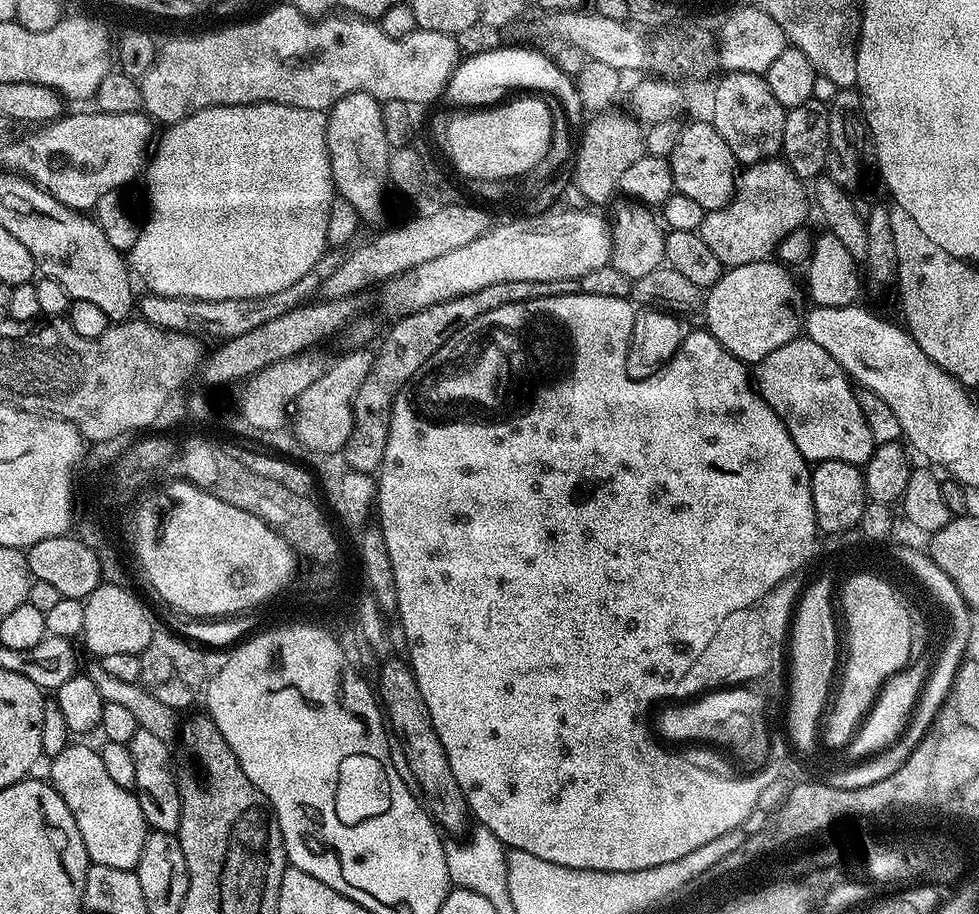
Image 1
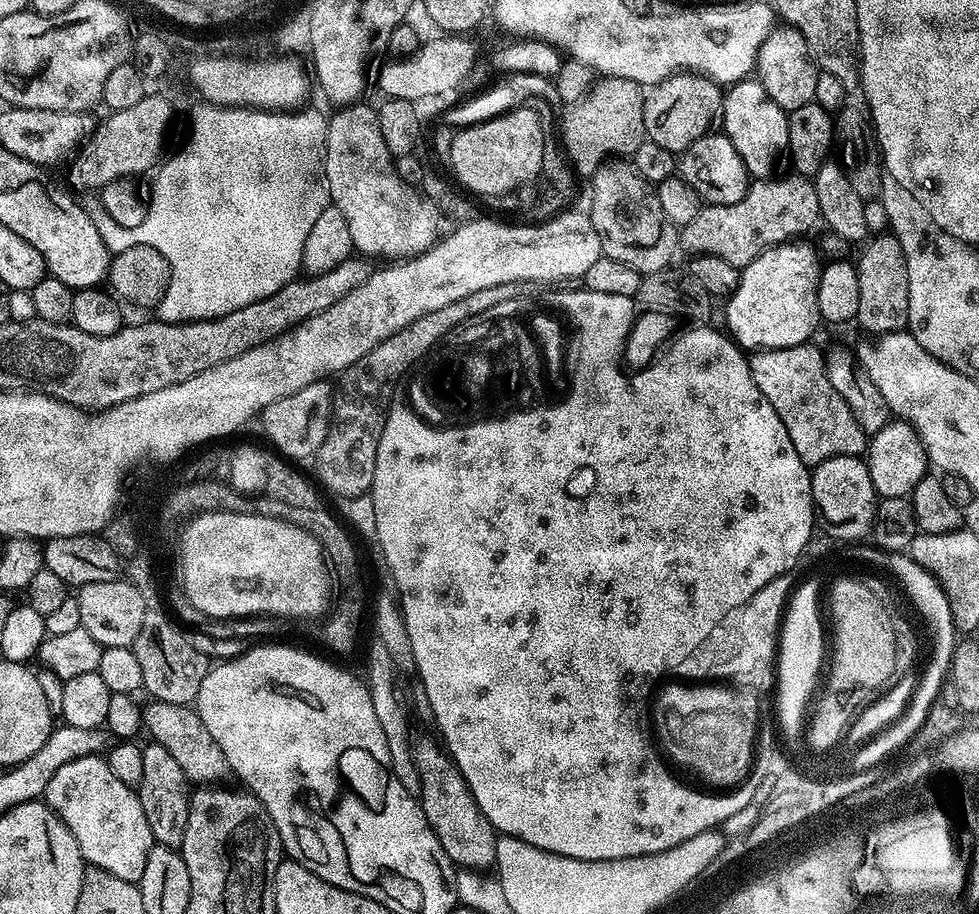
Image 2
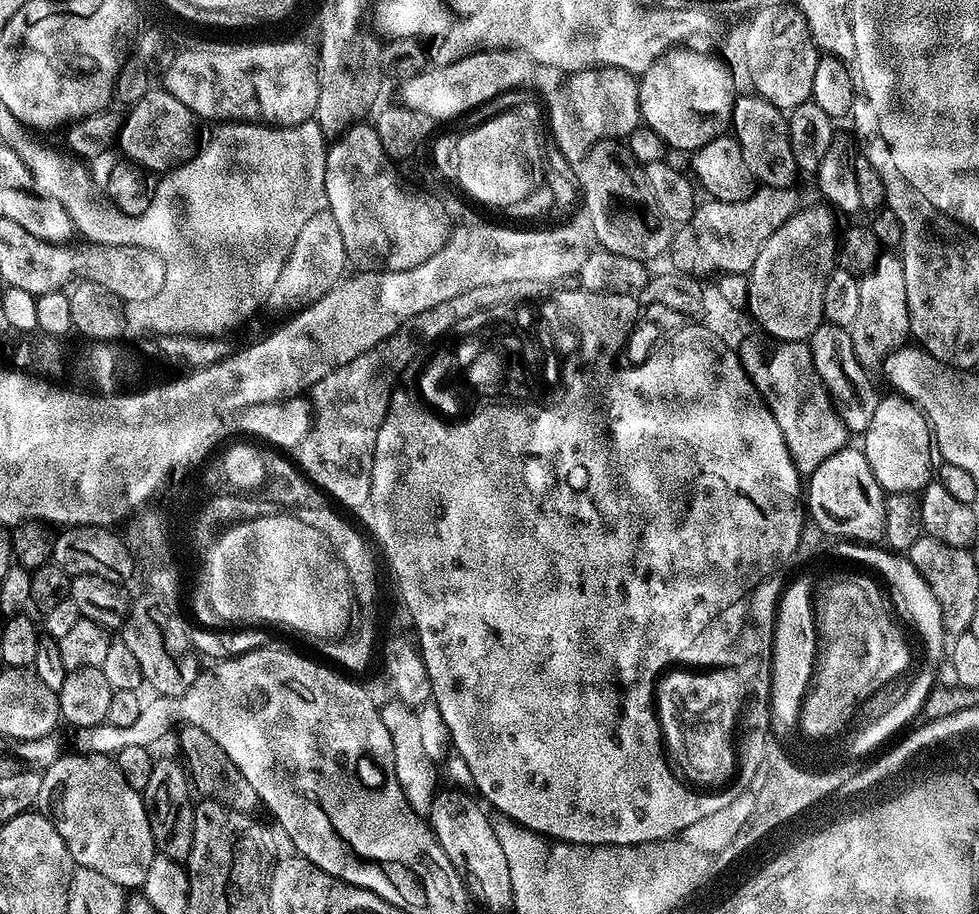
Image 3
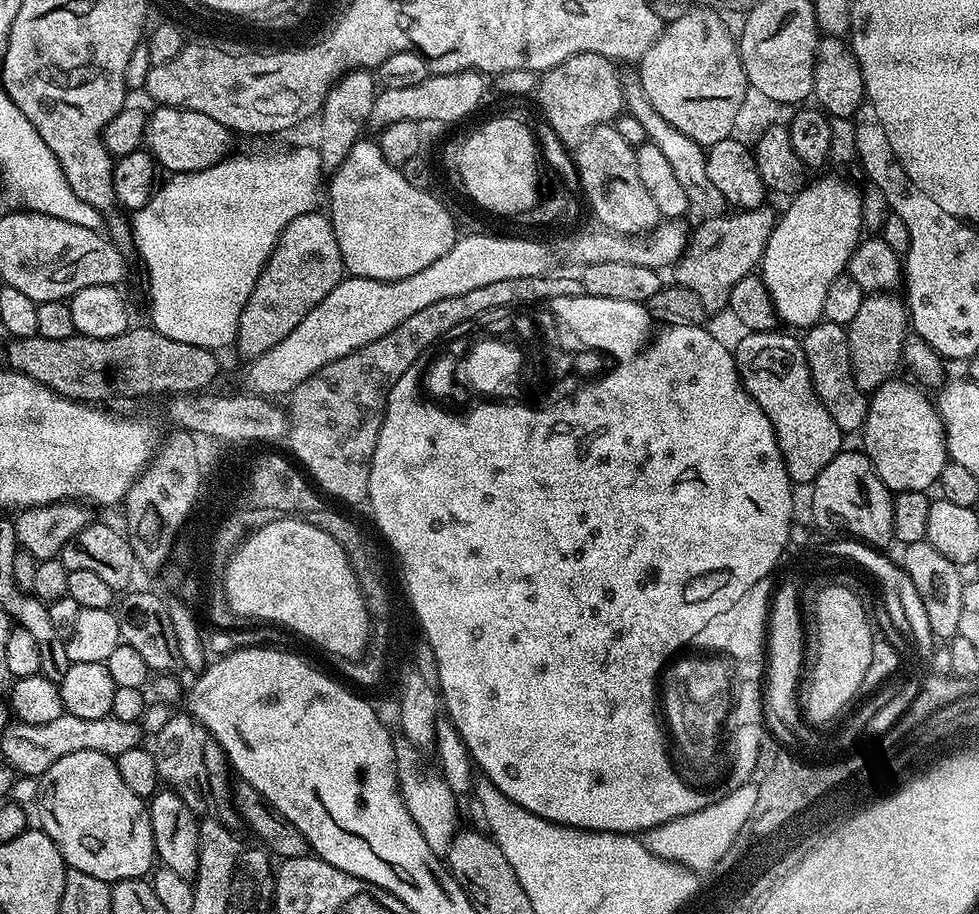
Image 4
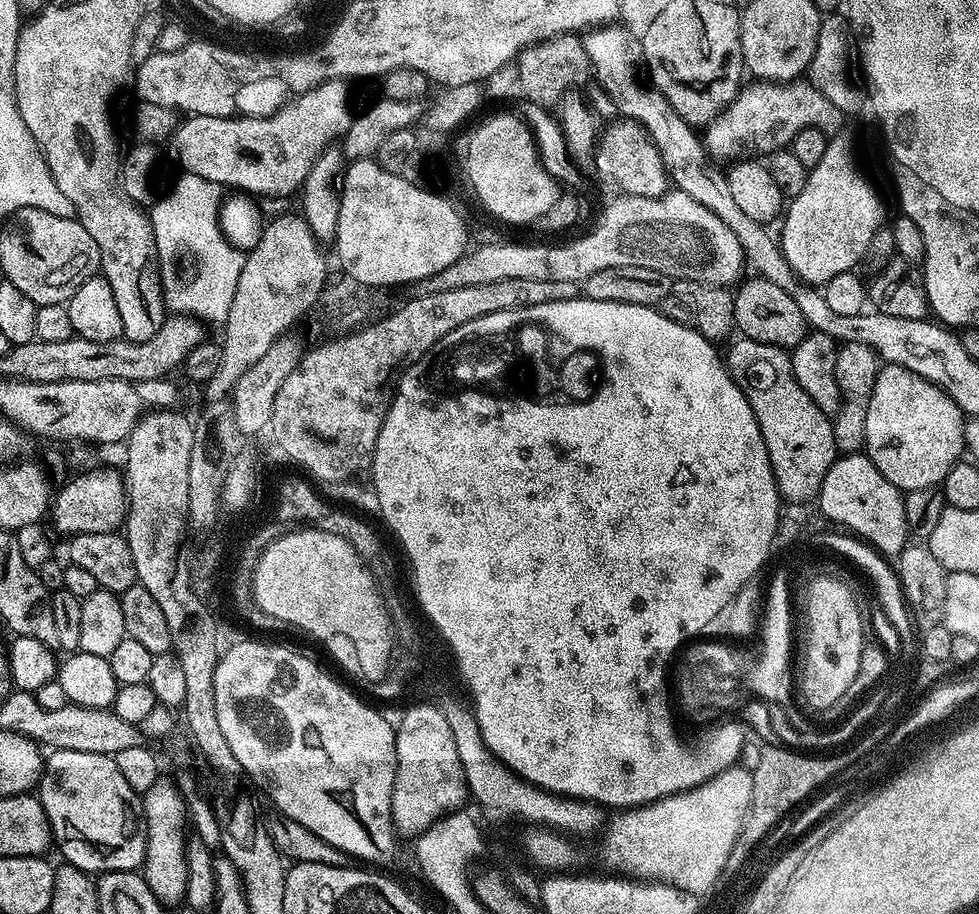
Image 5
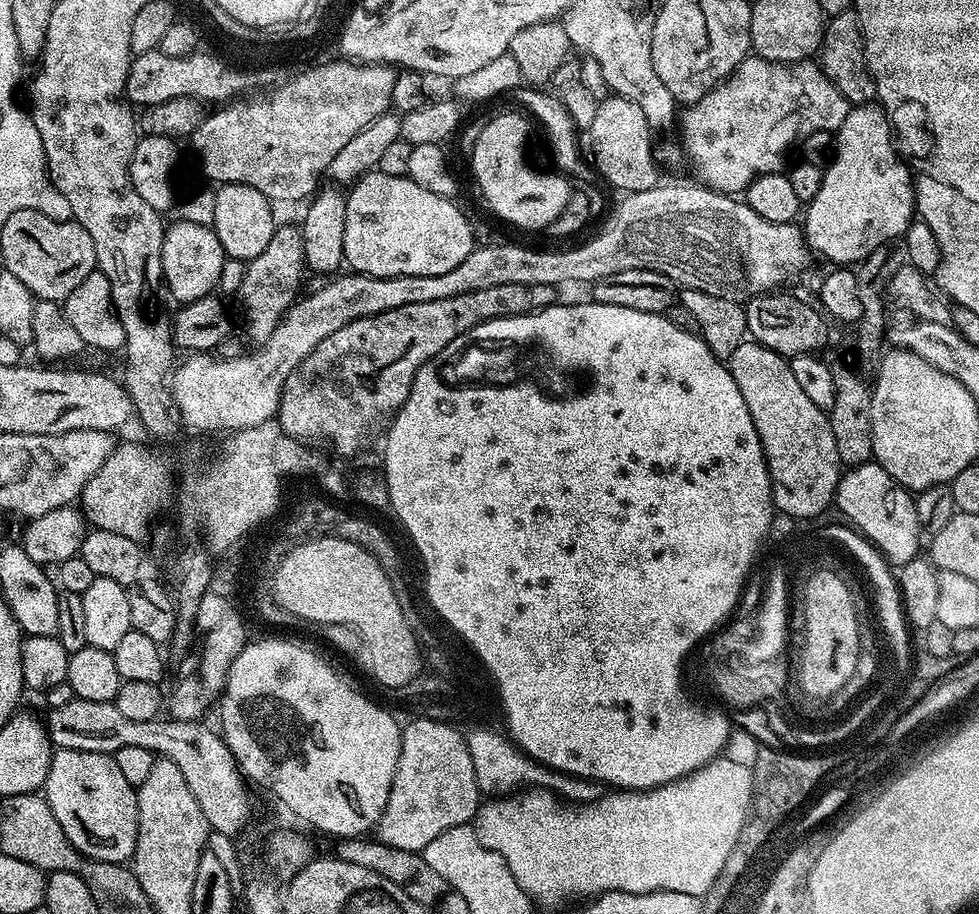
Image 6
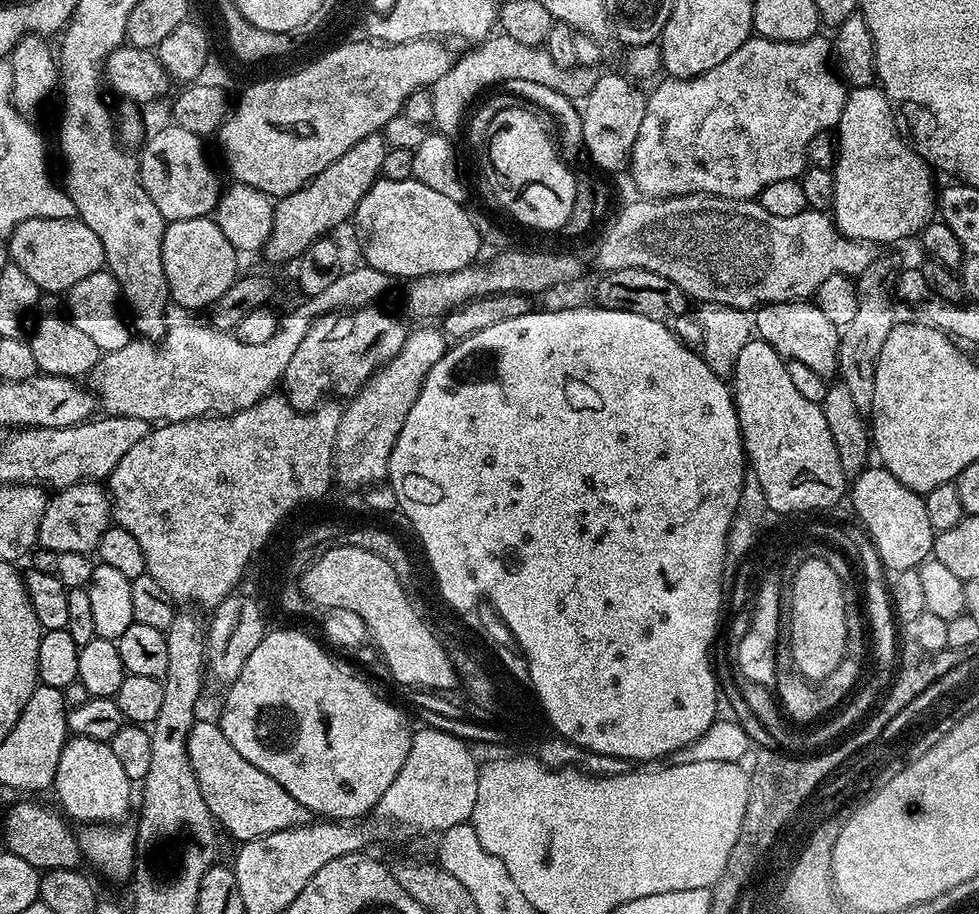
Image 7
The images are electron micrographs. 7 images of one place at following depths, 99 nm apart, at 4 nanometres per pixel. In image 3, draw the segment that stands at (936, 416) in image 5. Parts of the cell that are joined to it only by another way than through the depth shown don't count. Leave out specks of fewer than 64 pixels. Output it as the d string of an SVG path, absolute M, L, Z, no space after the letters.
M898 394L881 395L878 402L878 410L874 412L874 422L862 433L862 451L870 470L874 470L874 478L878 478L878 486L889 492L915 492L919 493L933 479L934 463L934 441L932 439L932 429L928 426L925 419L915 405Z

